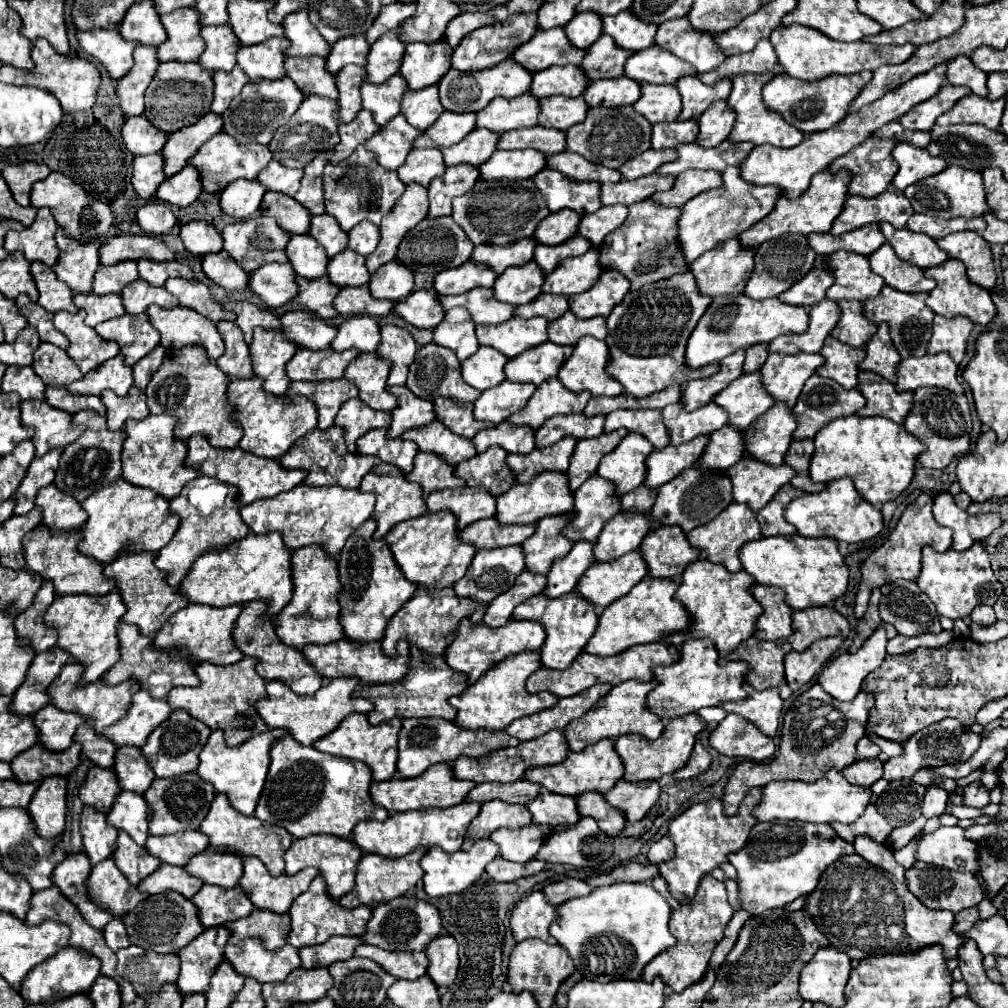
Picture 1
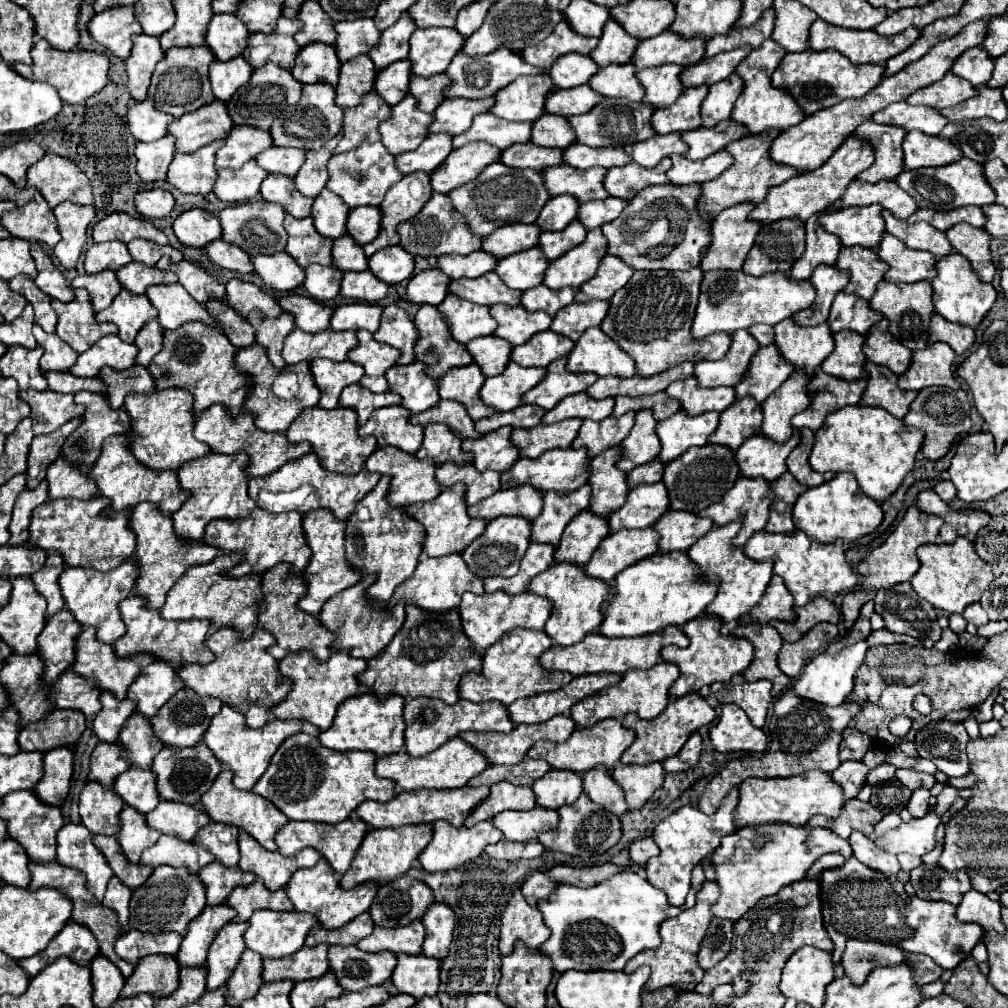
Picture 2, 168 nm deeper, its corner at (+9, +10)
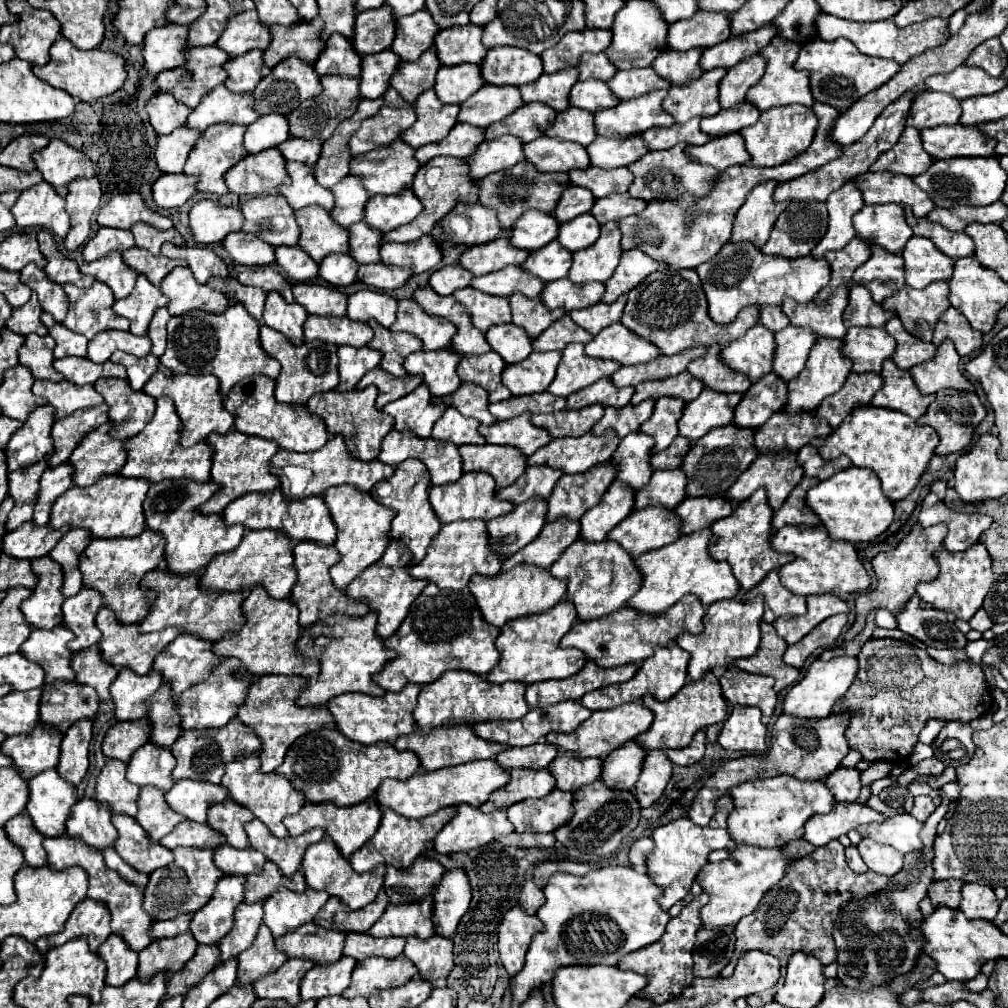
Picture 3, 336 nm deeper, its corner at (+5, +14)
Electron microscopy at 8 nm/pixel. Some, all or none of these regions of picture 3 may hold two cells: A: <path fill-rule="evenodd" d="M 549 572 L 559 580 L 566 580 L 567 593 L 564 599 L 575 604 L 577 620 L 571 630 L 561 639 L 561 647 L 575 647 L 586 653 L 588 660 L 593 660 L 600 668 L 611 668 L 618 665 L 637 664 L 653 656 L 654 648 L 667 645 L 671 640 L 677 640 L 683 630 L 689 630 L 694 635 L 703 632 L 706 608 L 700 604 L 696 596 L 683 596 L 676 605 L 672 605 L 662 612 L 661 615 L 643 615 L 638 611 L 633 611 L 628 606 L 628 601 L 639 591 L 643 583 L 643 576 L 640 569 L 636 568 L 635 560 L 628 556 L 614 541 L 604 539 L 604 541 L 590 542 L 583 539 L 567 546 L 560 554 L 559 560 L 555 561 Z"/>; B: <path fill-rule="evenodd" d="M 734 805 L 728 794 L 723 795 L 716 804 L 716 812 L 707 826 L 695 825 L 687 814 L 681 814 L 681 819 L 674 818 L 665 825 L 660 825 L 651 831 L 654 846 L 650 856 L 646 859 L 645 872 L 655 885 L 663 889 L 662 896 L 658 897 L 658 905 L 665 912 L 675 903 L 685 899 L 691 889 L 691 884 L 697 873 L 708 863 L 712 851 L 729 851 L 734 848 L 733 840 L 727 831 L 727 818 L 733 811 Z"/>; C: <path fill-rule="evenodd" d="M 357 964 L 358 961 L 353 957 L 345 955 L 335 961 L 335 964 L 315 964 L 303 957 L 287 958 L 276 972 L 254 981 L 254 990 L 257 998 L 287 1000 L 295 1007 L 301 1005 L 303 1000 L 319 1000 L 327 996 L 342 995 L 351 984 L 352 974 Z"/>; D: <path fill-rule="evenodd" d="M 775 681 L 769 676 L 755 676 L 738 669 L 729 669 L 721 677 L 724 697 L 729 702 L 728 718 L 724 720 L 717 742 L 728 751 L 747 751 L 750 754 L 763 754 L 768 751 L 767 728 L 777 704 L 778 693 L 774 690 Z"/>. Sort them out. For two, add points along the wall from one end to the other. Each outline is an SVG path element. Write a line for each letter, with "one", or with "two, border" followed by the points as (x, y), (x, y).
A: two, border (627, 604), (625, 603), (603, 616), (589, 620), (577, 619)
B: one
C: two, border (316, 964), (304, 974), (299, 983), (299, 995), (302, 1000)
D: two, border (730, 705), (735, 703), (756, 707), (761, 712), (761, 722), (765, 726)

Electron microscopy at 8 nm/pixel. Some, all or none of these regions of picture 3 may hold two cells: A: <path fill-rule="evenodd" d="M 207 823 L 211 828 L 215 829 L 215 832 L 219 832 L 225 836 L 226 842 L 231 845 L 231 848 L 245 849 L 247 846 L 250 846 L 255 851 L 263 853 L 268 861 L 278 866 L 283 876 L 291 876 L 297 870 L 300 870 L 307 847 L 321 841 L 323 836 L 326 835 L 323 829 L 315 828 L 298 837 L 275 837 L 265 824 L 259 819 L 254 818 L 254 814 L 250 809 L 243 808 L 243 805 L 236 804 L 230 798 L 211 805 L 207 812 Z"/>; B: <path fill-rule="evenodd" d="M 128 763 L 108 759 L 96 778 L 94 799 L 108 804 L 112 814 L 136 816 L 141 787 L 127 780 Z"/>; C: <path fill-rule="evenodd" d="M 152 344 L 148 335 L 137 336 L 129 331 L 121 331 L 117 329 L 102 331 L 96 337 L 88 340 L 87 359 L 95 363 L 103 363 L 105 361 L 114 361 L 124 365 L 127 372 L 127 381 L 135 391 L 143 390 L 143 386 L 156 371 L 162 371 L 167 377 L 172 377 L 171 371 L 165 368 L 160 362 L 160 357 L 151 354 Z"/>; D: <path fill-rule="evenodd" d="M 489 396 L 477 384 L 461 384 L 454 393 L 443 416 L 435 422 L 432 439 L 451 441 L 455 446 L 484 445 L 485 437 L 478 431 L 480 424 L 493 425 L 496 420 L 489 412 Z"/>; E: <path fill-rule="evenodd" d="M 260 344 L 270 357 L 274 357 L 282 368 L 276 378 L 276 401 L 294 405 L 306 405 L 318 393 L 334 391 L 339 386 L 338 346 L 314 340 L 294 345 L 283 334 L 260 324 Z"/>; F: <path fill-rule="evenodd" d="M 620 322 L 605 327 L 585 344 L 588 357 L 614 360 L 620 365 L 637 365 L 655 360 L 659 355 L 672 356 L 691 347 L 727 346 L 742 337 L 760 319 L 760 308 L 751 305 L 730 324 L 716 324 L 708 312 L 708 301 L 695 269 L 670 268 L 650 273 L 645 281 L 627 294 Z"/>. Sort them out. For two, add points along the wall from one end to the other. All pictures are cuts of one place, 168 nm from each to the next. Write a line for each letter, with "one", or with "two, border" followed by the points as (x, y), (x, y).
A: two, border (253, 818), (243, 827), (250, 845)
B: one
C: two, border (150, 352), (137, 356), (117, 349), (109, 357), (110, 359)
D: two, border (449, 406), (454, 406), (465, 416), (472, 417), (480, 423)
E: one
F: two, border (620, 322), (639, 336), (649, 340), (662, 353)

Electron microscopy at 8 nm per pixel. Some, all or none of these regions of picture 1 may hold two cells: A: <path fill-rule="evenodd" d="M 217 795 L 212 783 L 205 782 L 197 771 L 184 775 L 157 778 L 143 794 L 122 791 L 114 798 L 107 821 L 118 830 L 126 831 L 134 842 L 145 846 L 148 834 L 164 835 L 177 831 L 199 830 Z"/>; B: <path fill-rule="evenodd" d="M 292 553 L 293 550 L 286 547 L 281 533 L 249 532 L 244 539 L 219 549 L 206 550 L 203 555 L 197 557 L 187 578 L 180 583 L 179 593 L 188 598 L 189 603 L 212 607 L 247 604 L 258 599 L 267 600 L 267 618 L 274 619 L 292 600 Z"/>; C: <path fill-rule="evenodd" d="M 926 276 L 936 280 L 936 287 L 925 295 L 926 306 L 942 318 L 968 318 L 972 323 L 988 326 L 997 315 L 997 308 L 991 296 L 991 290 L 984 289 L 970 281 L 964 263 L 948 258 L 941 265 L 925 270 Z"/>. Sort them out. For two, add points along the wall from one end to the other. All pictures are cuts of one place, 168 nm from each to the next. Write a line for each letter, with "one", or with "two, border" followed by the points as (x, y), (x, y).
A: two, border (143, 794), (147, 805), (152, 811), (148, 821), (149, 833)
B: one
C: one

